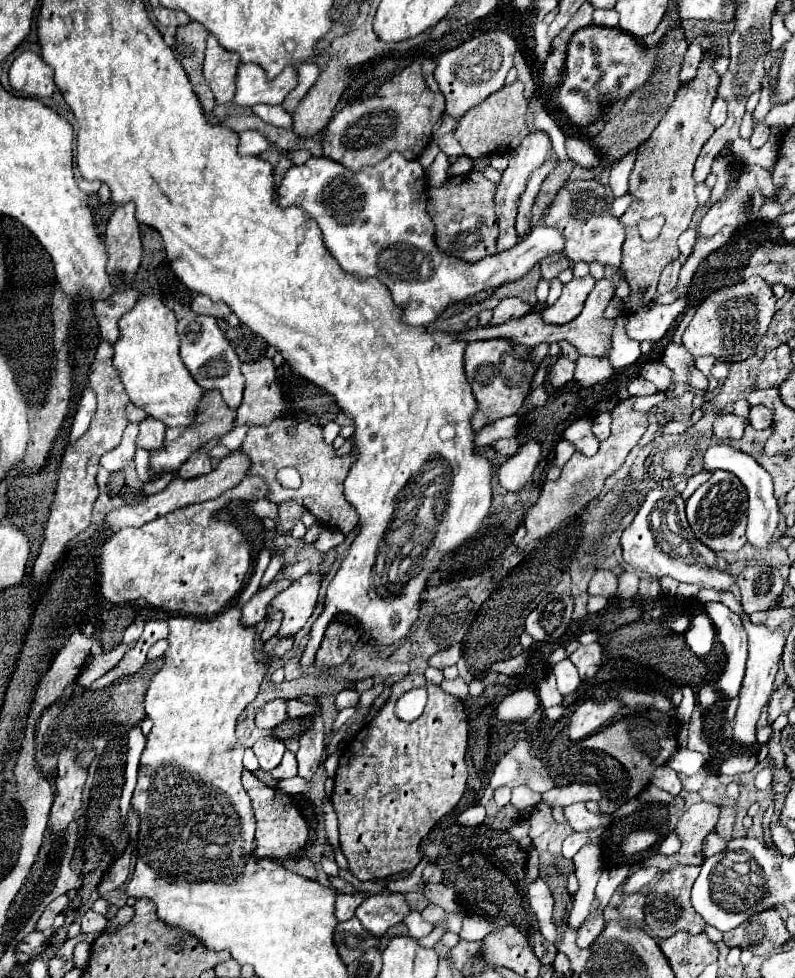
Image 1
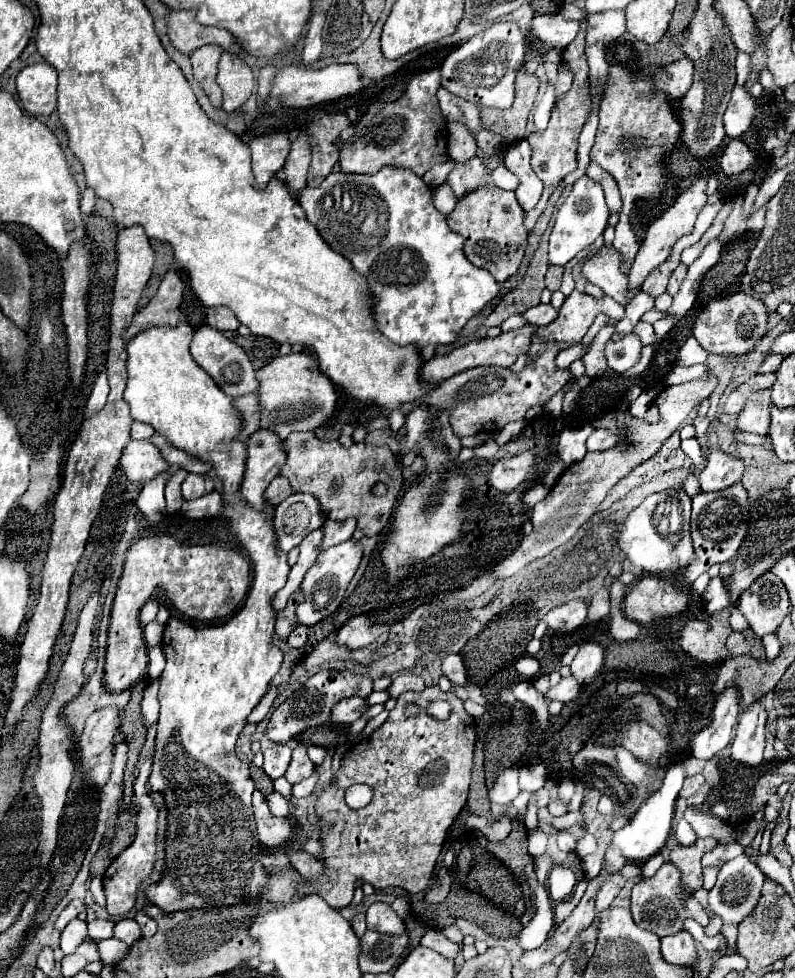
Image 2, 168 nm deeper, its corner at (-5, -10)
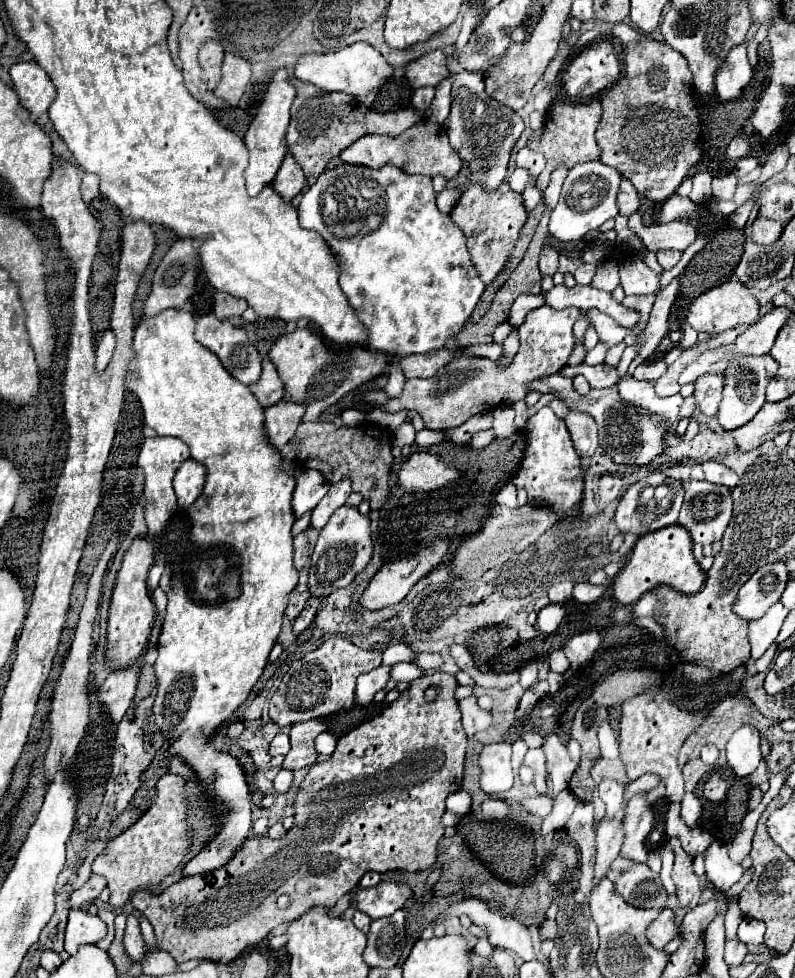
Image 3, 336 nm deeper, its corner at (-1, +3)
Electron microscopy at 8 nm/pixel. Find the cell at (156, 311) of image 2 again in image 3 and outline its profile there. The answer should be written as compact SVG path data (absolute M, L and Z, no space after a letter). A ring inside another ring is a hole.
M178 240L168 252L166 256L162 258L160 266L156 268L154 272L154 278L152 278L152 290L146 298L146 304L144 304L144 316L154 316L154 314L160 314L162 310L166 308L180 308L188 298L190 294L194 292L194 284L196 284L196 274L198 274L198 262L196 262L196 252L198 252L198 242L200 240Z

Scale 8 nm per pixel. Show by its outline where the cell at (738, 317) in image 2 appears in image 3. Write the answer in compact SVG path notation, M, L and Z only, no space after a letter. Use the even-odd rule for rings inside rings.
M732 278L732 280L728 280L728 282L720 284L720 286L710 288L698 300L694 300L692 306L690 306L690 312L688 312L688 318L686 320L698 332L704 332L704 334L720 334L720 332L730 330L730 328L746 328L746 326L752 326L754 322L760 320L758 312L760 312L760 304L758 304L756 296L752 296L750 290L740 280Z

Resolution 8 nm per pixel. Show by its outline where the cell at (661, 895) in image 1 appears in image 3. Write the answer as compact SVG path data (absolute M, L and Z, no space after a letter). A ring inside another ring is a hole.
M648 864L630 866L616 880L618 894L636 908L664 910L668 906L668 894L662 888L660 876L648 868Z

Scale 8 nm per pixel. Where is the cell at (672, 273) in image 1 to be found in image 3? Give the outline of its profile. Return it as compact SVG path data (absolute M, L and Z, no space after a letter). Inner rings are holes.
M662 250L656 256L658 256L658 262L660 262L662 270L672 270L678 264L682 252L678 252L678 250Z

